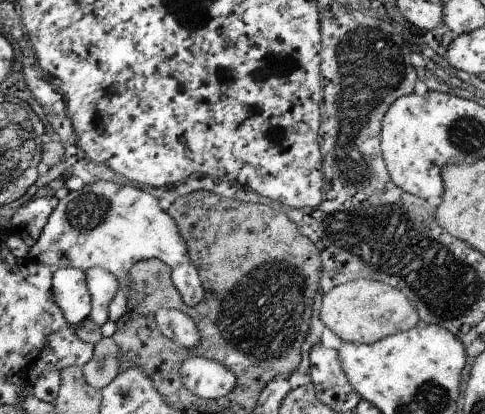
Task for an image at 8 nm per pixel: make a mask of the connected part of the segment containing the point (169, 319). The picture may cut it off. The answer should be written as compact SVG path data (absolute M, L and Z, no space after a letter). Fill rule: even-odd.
M159 309L156 312L158 329L163 336L169 338L183 348L197 348L199 346L199 332L195 322L177 309Z

